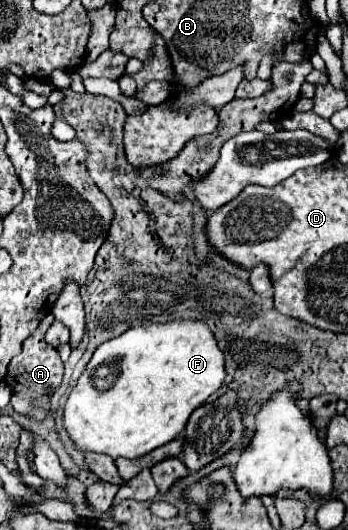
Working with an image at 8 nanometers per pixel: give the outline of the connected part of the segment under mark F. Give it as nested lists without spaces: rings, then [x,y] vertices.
[[[171,320],[171,322],[163,322],[163,324],[147,324],[147,326],[137,326],[137,328],[131,328],[127,332],[123,332],[119,338],[113,338],[109,342],[103,342],[95,352],[93,352],[93,358],[91,358],[91,368],[87,368],[79,380],[77,380],[77,386],[71,390],[69,394],[69,400],[65,404],[65,410],[63,410],[63,420],[65,420],[65,428],[69,432],[69,438],[73,442],[77,442],[77,446],[81,448],[81,452],[103,452],[103,454],[109,454],[115,458],[123,456],[123,458],[139,458],[167,442],[171,442],[173,438],[177,438],[181,432],[183,432],[183,426],[187,424],[191,412],[195,408],[199,408],[213,392],[217,392],[223,382],[227,378],[227,370],[225,370],[225,352],[219,348],[217,344],[217,338],[215,334],[211,332],[211,328],[203,322],[203,320]]]

